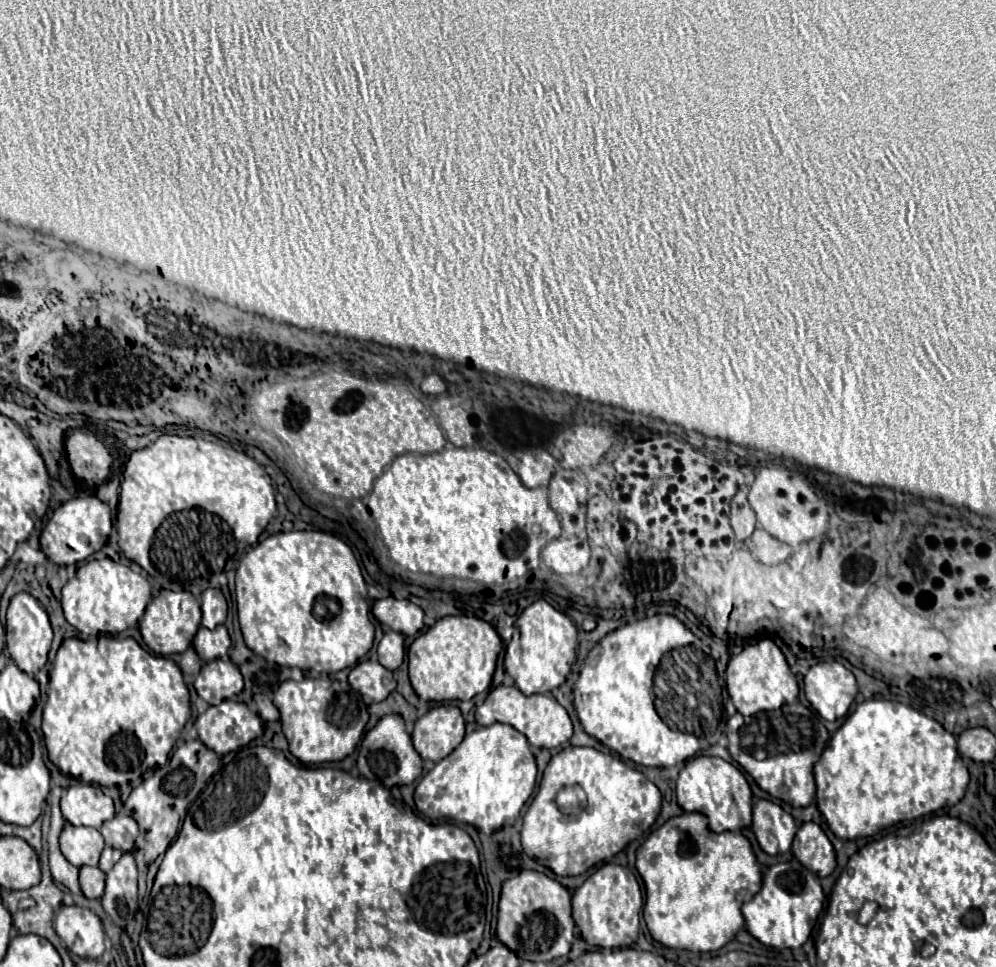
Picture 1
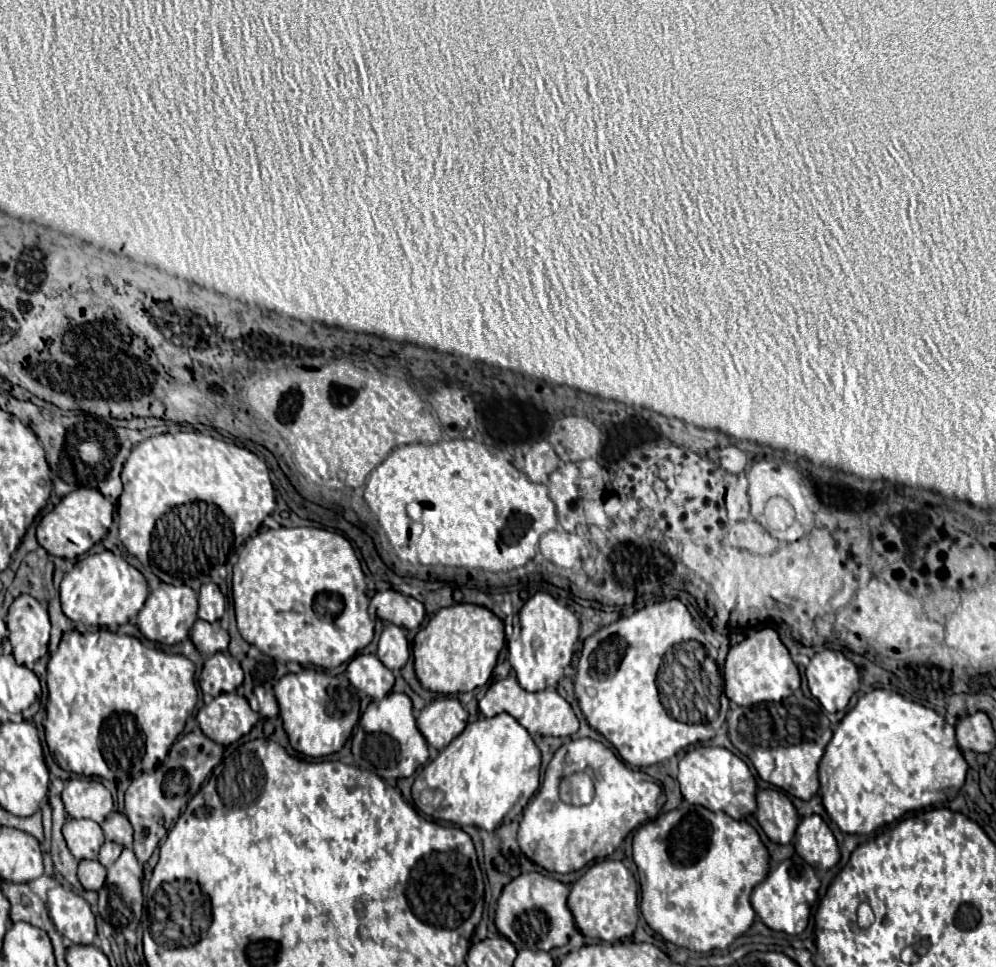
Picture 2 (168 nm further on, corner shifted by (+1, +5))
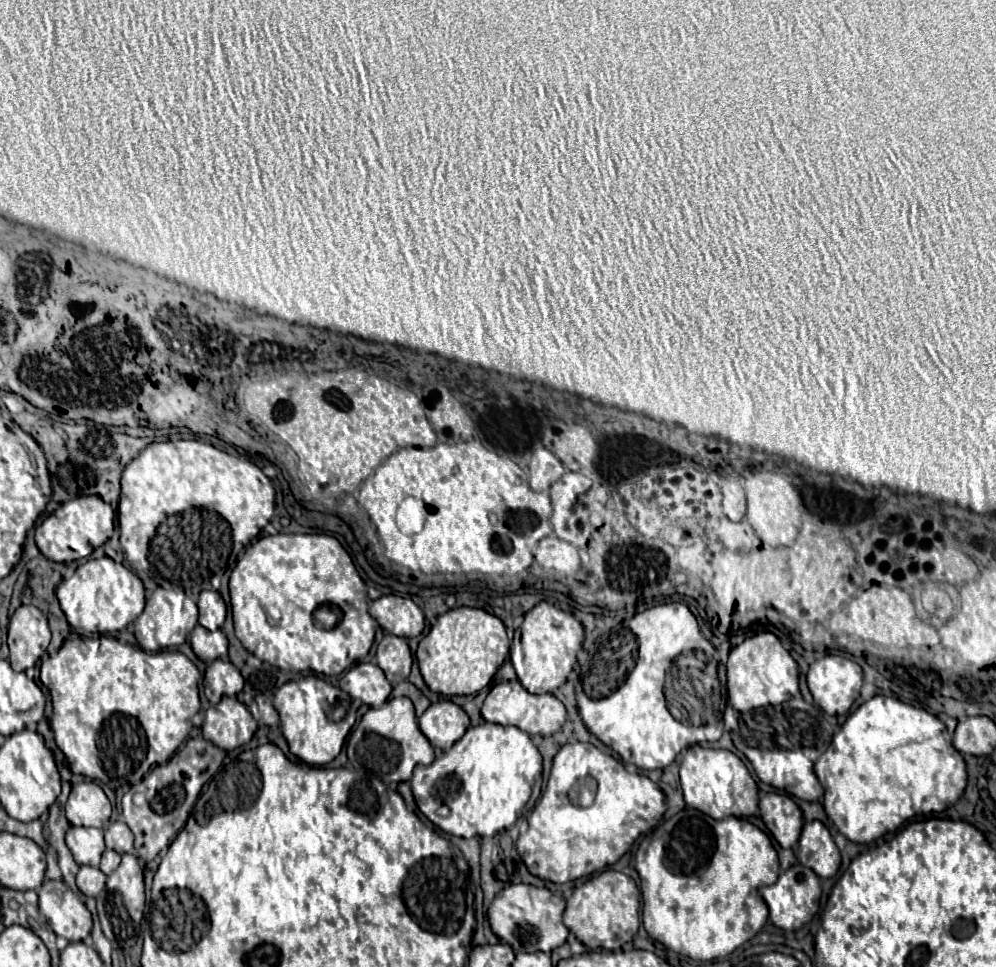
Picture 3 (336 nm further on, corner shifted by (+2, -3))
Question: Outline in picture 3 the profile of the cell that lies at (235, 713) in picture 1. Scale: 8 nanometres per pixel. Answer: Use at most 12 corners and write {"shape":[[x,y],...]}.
{"shape":[[222,697],[206,711],[206,741],[232,751],[258,725],[244,703]]}

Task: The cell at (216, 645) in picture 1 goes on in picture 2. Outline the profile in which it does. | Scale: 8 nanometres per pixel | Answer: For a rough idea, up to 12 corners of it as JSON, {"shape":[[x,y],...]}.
{"shape":[[197,619],[191,641],[207,655],[227,649],[229,633]]}

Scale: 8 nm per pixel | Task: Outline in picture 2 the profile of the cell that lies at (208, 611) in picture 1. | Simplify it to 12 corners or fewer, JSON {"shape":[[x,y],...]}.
{"shape":[[215,583],[201,585],[199,617],[215,623],[225,613],[225,597]]}

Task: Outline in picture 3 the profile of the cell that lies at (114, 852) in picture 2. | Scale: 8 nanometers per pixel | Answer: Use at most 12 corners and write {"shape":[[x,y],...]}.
{"shape":[[106,849],[102,853],[100,871],[110,875],[118,863],[120,855]]}

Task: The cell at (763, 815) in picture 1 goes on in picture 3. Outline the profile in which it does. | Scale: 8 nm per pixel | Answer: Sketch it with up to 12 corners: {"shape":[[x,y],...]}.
{"shape":[[784,793],[760,799],[760,817],[782,849],[802,831],[798,805]]}

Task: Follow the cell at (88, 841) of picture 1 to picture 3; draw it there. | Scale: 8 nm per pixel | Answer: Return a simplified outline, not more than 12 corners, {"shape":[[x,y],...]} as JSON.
{"shape":[[70,827],[66,845],[78,865],[98,867],[102,829]]}

